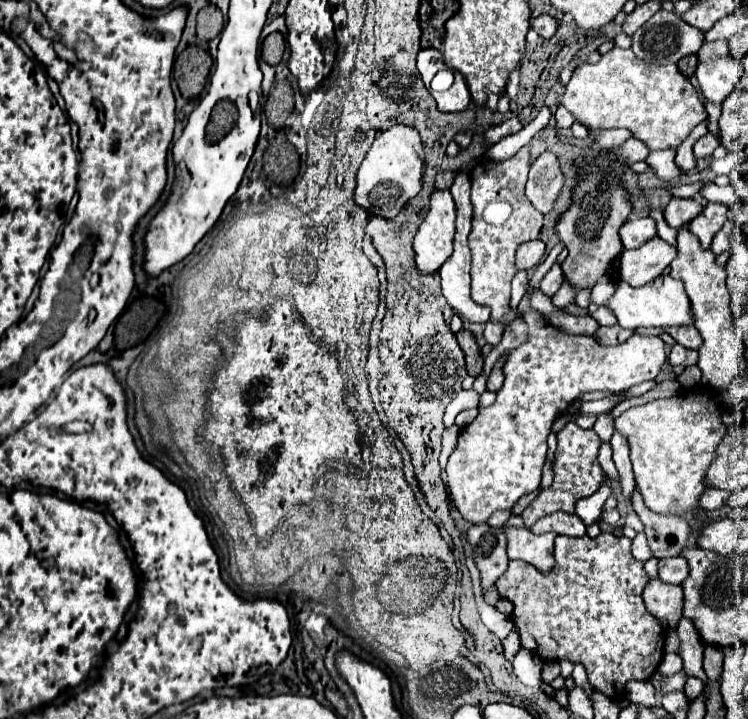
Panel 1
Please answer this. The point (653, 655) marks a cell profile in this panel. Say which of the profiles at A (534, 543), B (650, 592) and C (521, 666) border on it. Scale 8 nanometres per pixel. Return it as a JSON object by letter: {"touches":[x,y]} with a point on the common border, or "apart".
{"A":{"touches":[534,565]},"B":{"touches":[648,610]},"C":{"touches":[533,654]}}

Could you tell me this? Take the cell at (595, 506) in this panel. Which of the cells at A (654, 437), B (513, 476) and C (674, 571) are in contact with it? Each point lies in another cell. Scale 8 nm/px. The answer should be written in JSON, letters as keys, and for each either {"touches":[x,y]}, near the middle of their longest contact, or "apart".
{"A":"apart","B":"apart","C":"apart"}

